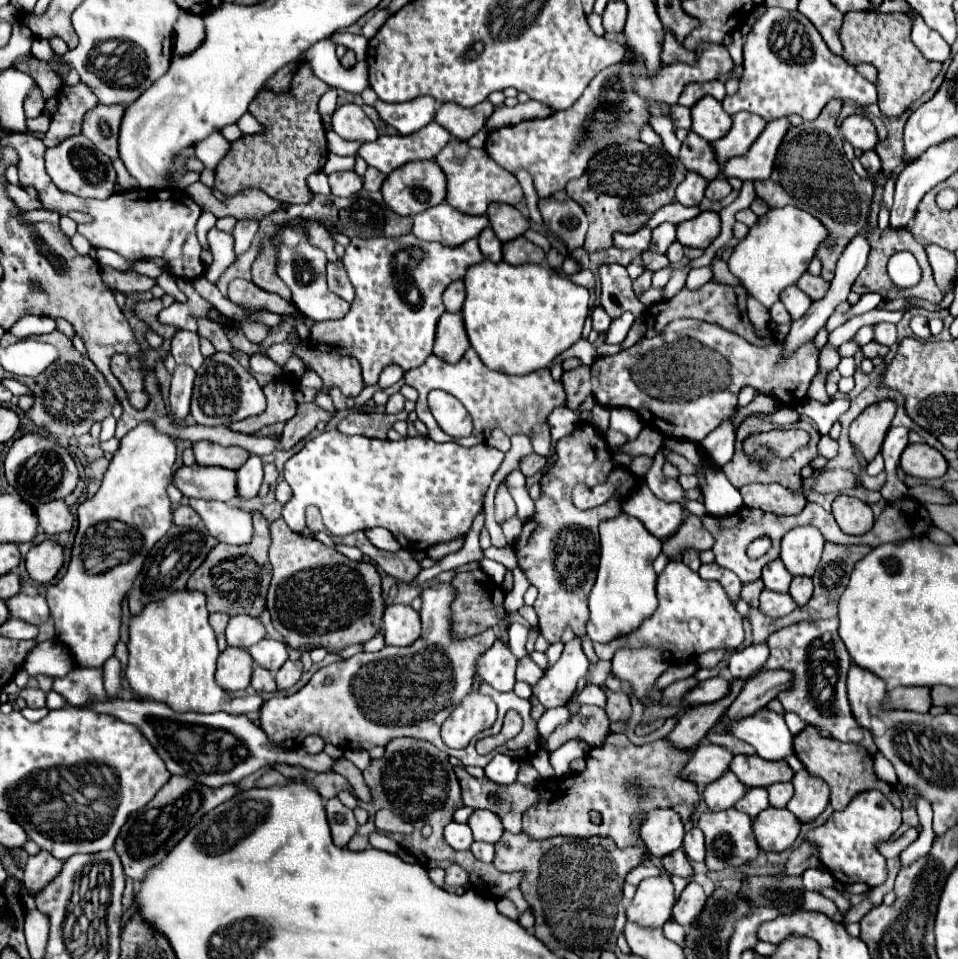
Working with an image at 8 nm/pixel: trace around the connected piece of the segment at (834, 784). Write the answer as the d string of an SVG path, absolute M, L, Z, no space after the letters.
M808 725L802 733L794 737L794 755L804 763L810 775L822 777L830 785L830 805L834 809L844 809L852 801L854 795L862 791L870 791L870 789L882 791L892 801L894 807L902 809L902 799L898 791L874 773L872 755L864 747L858 747L854 743L842 743L836 739L824 739L818 735L818 731L812 725Z

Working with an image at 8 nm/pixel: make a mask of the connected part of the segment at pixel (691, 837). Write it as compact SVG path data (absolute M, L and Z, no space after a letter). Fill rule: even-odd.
M698 827L690 829L686 835L684 835L684 849L686 849L686 855L692 859L692 861L704 861L706 859L706 849L704 849L704 835Z

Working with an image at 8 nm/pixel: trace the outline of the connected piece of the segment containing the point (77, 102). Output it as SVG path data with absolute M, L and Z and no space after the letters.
M78 83L76 87L62 87L58 95L58 111L52 115L50 129L44 135L44 145L56 147L64 139L78 135L82 129L84 113L96 105L96 95L84 83Z

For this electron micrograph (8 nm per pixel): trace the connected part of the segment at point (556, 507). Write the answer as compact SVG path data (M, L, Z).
M582 423L570 435L562 437L556 443L552 469L540 479L542 493L534 501L536 511L524 523L524 531L514 543L518 567L522 569L530 585L538 589L538 599L534 603L534 609L538 613L538 629L550 643L560 641L568 625L576 635L586 635L588 593L596 579L600 553L598 525L606 519L618 517L622 513L622 505L618 499L610 499L608 503L592 511L582 511L572 505L570 495L576 483L604 483L612 467L612 453L604 441L604 435L600 435L600 431L590 423Z

